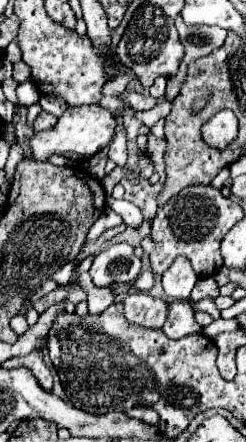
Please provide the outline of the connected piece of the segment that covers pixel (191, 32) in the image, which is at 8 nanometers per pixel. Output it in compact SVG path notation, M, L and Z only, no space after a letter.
M181 16L175 18L175 26L179 30L181 44L185 48L185 56L179 66L187 66L189 62L209 56L225 42L225 30L221 28L207 28L207 26L187 26Z

